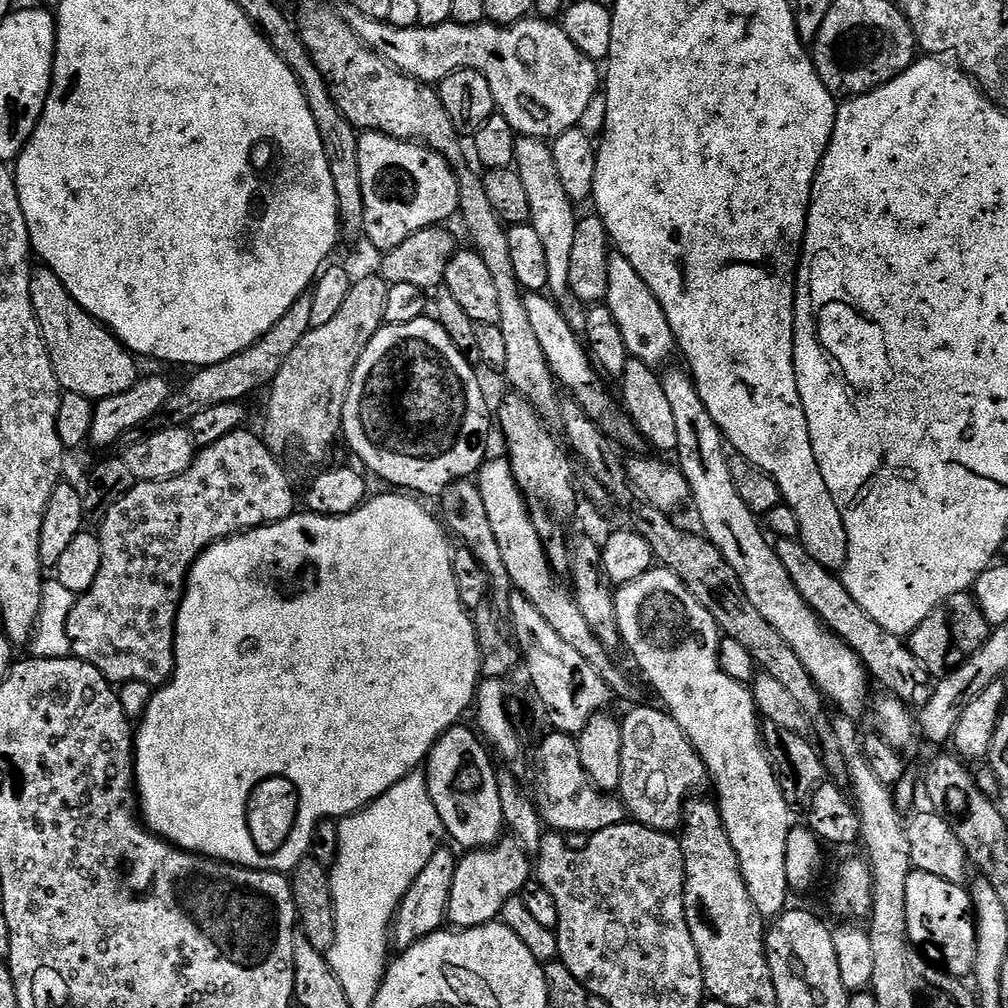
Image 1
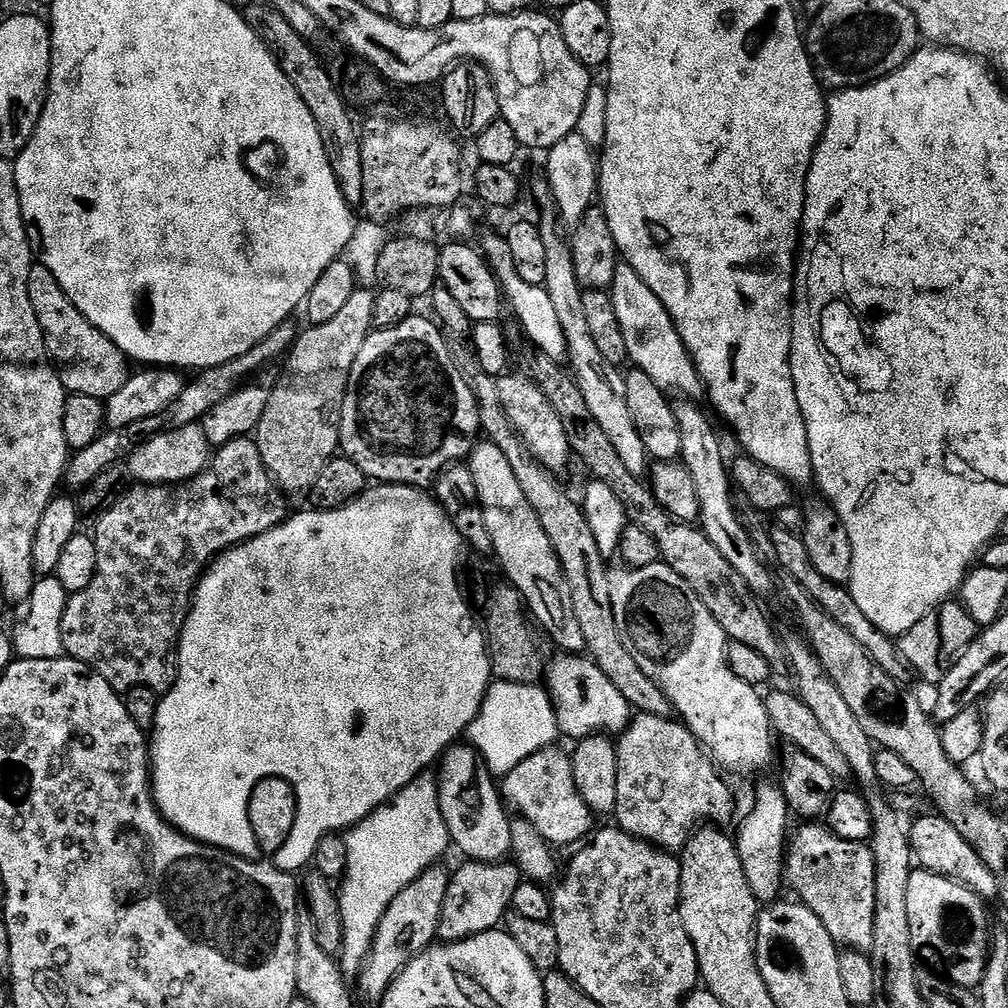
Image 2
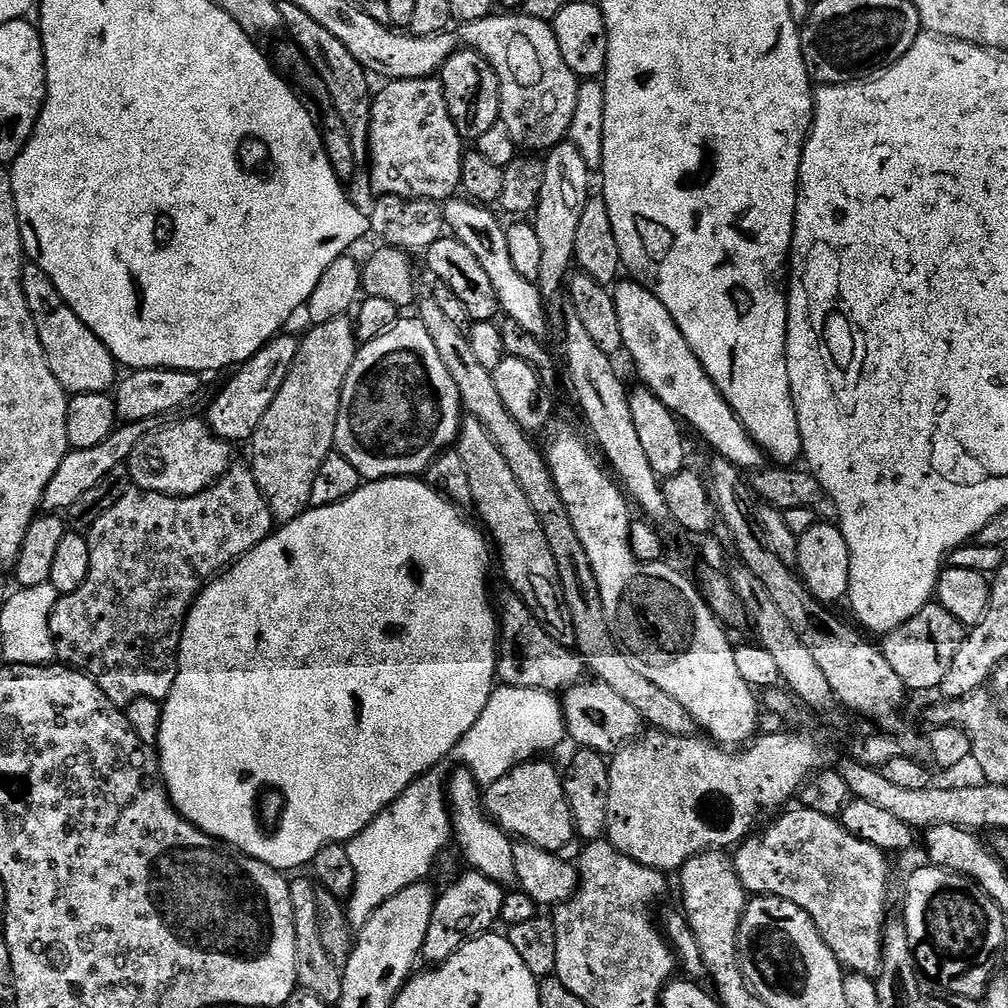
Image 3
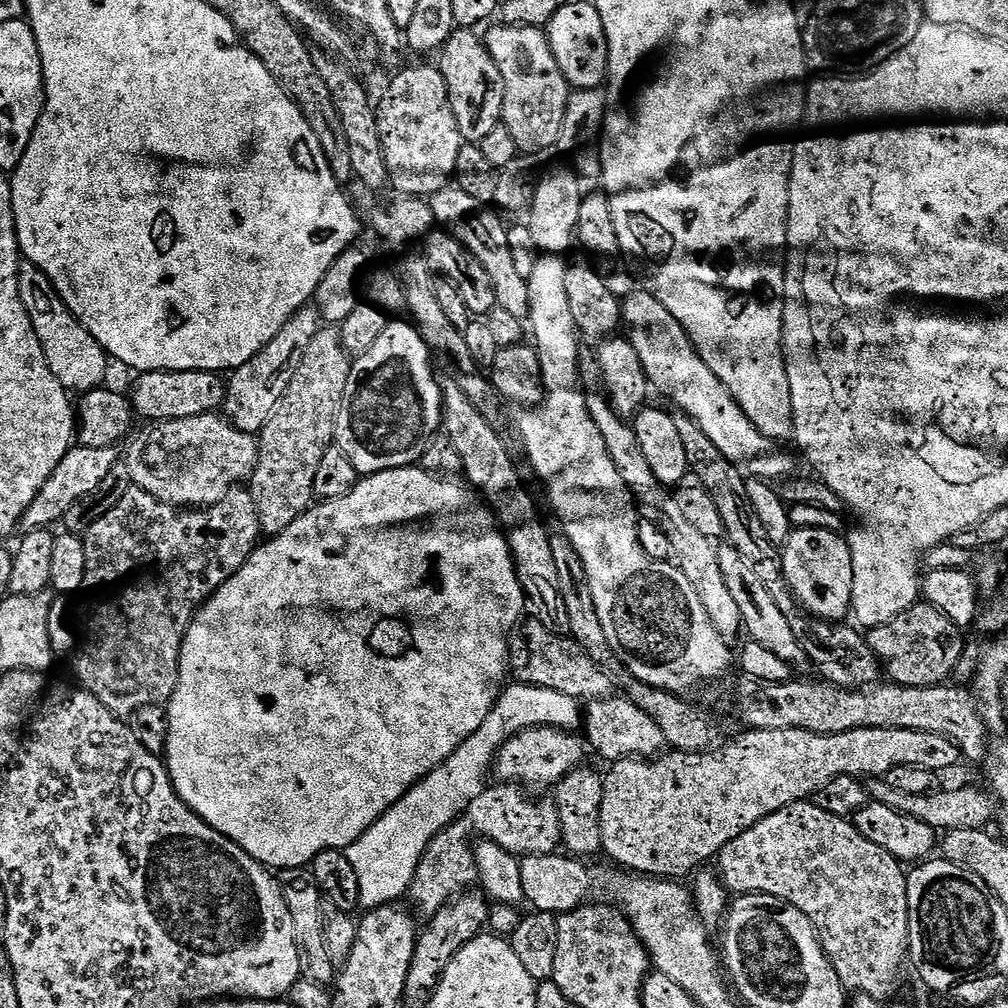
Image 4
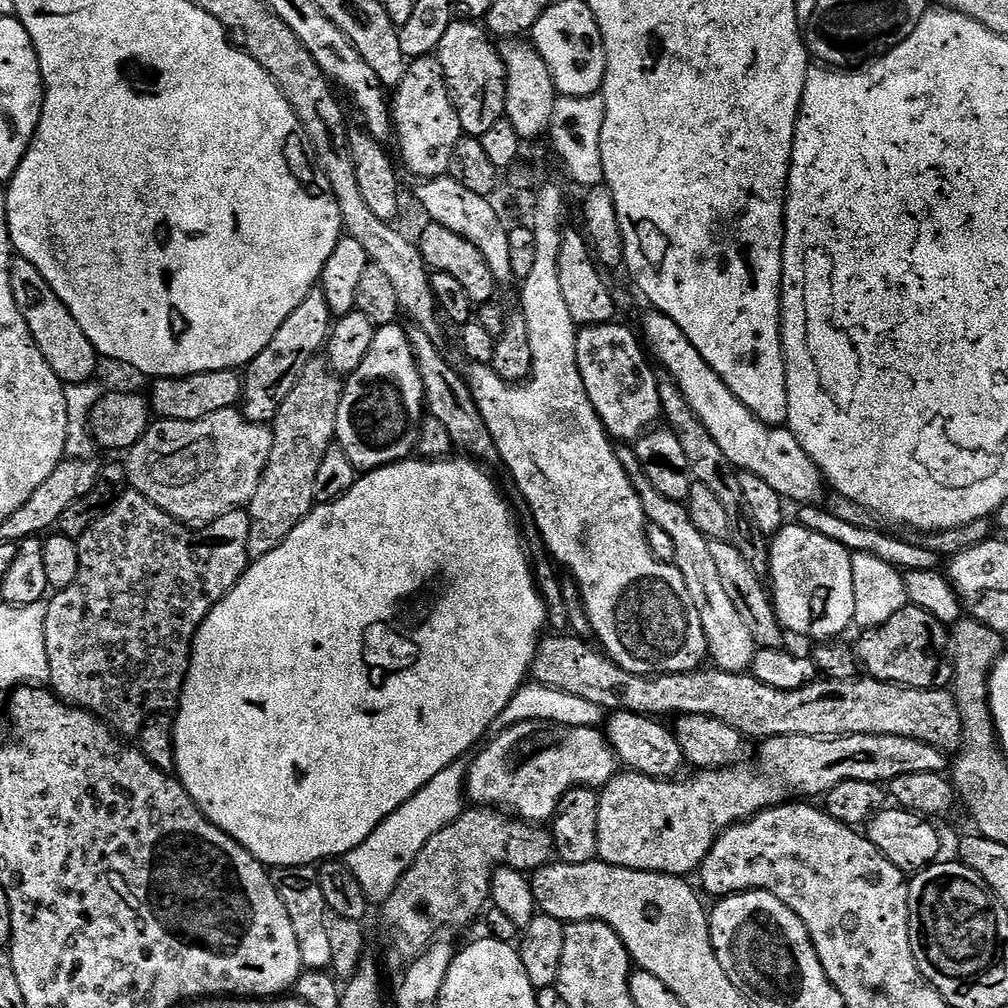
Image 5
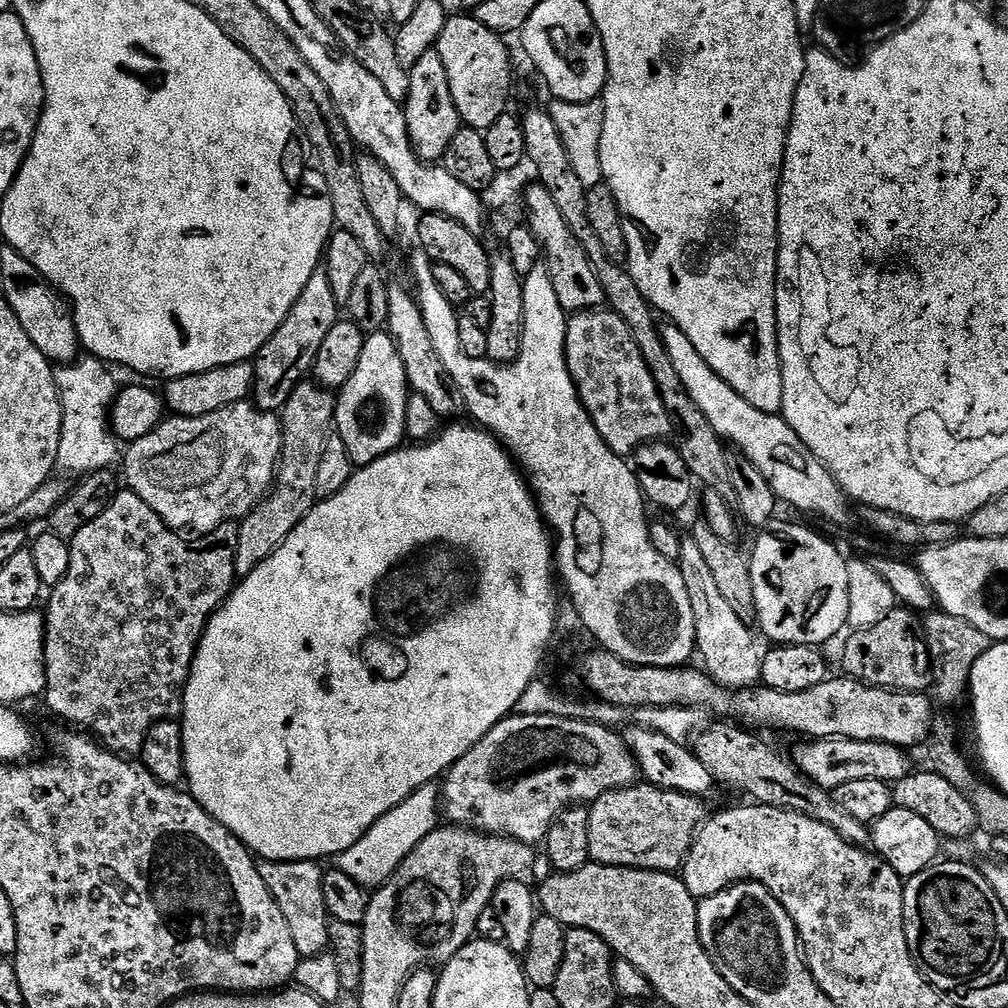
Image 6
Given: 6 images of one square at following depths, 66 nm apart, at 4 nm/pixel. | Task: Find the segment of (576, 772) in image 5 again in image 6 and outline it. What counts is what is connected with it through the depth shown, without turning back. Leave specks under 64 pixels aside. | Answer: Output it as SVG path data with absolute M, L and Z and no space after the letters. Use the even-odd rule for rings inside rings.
M513 714L507 716L486 738L482 738L462 757L455 766L449 768L442 780L442 808L453 825L465 828L475 828L477 832L487 832L493 836L509 836L515 840L520 840L524 844L533 846L539 845L547 836L550 826L558 818L558 814L565 808L573 806L588 806L602 794L612 792L616 788L626 788L638 780L638 765L636 759L632 757L632 752L626 746L623 735L617 729L607 728L601 724L595 724L589 720L574 720L570 716L521 716Z

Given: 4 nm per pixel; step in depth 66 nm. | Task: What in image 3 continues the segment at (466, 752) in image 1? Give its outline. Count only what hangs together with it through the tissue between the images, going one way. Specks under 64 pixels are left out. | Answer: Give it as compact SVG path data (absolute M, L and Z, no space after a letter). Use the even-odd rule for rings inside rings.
M464 768L458 769L453 776L451 773L446 780L446 795L452 817L454 844L460 847L460 852L468 863L467 867L473 872L481 872L483 876L498 882L501 886L515 885L513 837L503 832L484 809L482 784L476 781L475 774L467 772Z

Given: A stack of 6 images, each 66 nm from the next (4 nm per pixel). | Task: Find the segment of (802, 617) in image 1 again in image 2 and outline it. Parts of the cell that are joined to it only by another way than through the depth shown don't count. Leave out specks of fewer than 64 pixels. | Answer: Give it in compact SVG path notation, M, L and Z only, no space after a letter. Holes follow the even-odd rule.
M680 398L673 403L674 418L678 418L678 434L682 434L682 450L680 460L690 470L694 477L694 486L698 490L700 503L699 527L706 538L718 548L719 554L730 562L731 566L745 579L750 592L761 594L772 588L772 576L768 573L766 565L760 561L758 545L752 540L752 532L744 529L736 508L732 505L734 485L730 479L730 468L724 464L724 448L720 445L720 438L712 429L710 421L704 417L704 412L699 408L699 403L688 398Z

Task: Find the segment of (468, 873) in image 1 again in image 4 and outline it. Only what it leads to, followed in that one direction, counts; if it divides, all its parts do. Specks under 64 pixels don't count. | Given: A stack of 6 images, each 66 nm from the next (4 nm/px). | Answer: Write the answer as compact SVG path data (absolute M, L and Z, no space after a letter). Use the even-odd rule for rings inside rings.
M469 890L430 917L425 923L428 925L425 928L423 925L416 941L410 974L406 978L405 1001L423 1002L436 991L442 974L446 966L450 966L454 954L458 954L462 946L466 946L489 927L489 909L490 901L483 891Z

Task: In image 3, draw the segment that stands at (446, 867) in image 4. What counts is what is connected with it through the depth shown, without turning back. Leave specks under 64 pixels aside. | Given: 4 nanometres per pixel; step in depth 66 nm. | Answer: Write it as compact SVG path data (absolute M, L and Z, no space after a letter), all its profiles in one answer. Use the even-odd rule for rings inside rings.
M520 762L502 778L491 781L483 789L484 809L503 832L525 844L533 844L547 852L563 853L576 836L576 827L561 773L552 764Z

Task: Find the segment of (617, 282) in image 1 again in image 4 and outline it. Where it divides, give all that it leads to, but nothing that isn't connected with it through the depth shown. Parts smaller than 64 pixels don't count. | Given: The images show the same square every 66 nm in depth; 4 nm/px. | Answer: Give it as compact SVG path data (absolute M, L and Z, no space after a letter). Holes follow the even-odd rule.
M643 290L632 292L628 297L625 295L622 300L622 328L626 333L626 339L634 346L634 350L638 350L638 358L642 358L642 366L648 375L649 385L655 391L657 388L666 399L673 400L679 411L690 414L690 418L694 418L694 422L702 426L702 431L710 438L710 442L718 446L718 451L726 457L726 462L733 464L738 471L744 473L745 477L769 482L783 482L795 473L792 471L796 468L797 457L783 452L780 449L783 447L777 441L763 436L758 426L754 426L754 422L750 422L750 418L742 414L742 406L738 406L730 390L726 390L726 386L718 382L714 370L710 370L710 366L702 362L698 350L690 342L678 318L674 318L674 314L670 314L670 310L666 310L666 306L658 302L658 298Z

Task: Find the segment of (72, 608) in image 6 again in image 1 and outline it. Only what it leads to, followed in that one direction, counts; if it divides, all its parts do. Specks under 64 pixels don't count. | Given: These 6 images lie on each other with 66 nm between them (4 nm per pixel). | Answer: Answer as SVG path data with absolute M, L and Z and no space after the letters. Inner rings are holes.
M241 430L234 434L226 434L226 438L218 438L218 442L205 444L197 451L192 465L182 474L165 480L141 480L130 489L118 502L114 502L114 510L99 521L98 535L102 546L102 567L98 569L98 578L94 578L94 586L88 592L79 593L74 610L70 610L68 619L68 637L72 647L72 656L84 660L94 666L106 677L108 683L119 686L126 682L146 682L153 686L163 686L168 683L176 665L176 615L184 597L184 586L188 583L188 572L194 566L196 559L212 544L216 544L225 536L235 536L237 532L247 532L249 528L263 528L270 524L282 522L293 515L298 508L298 496L292 493L292 484L284 473L281 461L268 449L259 435L249 430Z

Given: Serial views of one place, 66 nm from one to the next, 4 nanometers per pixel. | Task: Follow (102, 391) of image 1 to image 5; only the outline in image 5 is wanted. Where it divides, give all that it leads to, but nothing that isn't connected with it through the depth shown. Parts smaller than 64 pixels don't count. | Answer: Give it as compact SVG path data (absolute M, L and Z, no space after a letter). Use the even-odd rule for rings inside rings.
M16 258L12 261L10 270L10 290L14 290L14 302L18 302L18 310L22 310L22 318L26 318L26 326L30 326L30 334L34 342L38 342L38 350L42 350L42 358L50 362L50 370L58 374L65 385L87 384L96 372L98 353L96 347L82 334L82 326L74 322L70 310L50 290L46 278L30 266L30 262Z

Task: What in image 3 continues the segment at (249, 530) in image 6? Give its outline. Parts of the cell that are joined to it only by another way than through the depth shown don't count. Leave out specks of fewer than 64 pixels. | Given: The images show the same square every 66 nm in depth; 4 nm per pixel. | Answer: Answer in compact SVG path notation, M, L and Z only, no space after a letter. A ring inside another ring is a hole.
M348 316L309 329L300 340L298 358L294 358L294 366L290 366L278 398L270 402L270 410L258 422L258 430L254 430L250 441L252 477L281 525L296 520L310 507L310 490L318 466L334 450L342 390L358 351L356 330Z

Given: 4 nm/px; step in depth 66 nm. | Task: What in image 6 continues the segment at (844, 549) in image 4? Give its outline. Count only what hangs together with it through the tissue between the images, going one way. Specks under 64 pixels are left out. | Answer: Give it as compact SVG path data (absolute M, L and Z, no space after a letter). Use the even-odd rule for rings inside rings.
M777 523L775 526L769 527L767 530L761 531L759 533L760 536L756 540L756 545L753 546L752 552L750 551L750 563L752 565L752 569L750 570L750 578L752 579L752 585L754 586L754 606L756 607L756 618L755 618L755 623L757 625L760 624L759 631L762 633L764 631L764 636L771 642L773 645L779 646L782 644L811 644L813 646L824 646L824 643L827 642L827 640L832 640L835 638L836 635L839 634L840 631L845 631L846 625L848 623L848 611L850 610L850 586L848 585L848 560L846 559L846 556L843 556L842 553L839 552L838 549L835 548L834 545L831 544L830 541L827 540L826 537L824 536L819 536L818 533L816 532L811 532L810 529L808 528L803 528L802 525L800 524L780 524Z

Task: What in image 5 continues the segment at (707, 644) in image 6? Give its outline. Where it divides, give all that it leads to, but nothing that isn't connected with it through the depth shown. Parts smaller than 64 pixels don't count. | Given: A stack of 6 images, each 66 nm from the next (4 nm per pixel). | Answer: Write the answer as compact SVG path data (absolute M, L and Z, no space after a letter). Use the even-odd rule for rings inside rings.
M628 446L616 448L618 462L626 470L638 498L642 502L642 510L647 523L666 530L667 536L674 542L674 564L678 574L682 574L682 582L686 582L686 590L690 590L690 598L698 610L698 618L702 618L702 630L706 630L709 659L711 663L730 673L745 673L752 667L752 660L756 657L756 643L754 634L746 627L745 620L738 614L738 609L730 603L726 590L718 575L715 563L710 555L709 539L694 526L687 507L679 500L666 498L666 494L658 494L654 486L650 486L650 478L642 470L635 451Z

